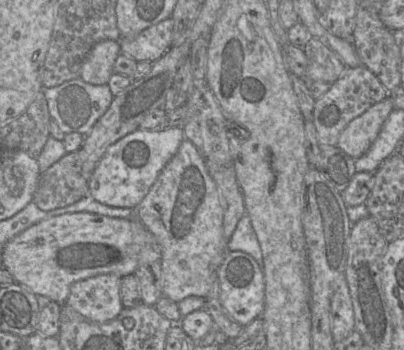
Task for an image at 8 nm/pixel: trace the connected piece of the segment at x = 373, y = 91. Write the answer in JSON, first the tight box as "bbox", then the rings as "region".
{"bbox":[313,65,388,146],"region":[[[364,65],[347,67],[334,81],[328,91],[316,99],[313,109],[313,123],[320,145],[335,146],[347,124],[360,116],[375,103],[388,96],[388,91],[381,81]]]}

